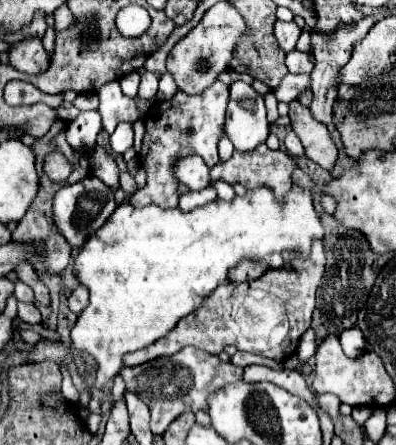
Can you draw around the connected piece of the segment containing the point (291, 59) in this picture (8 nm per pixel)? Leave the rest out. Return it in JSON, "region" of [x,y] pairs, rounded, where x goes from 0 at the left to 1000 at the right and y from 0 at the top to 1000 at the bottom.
{"region":[[[745,110],[745,115],[725,119],[720,142],[725,142],[725,155],[730,155],[735,164],[770,164],[770,169],[780,169],[780,164],[790,160],[795,133],[790,133],[790,124],[760,119],[760,115]]]}

